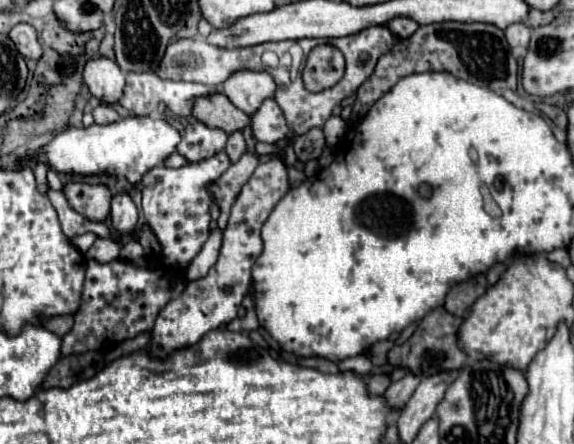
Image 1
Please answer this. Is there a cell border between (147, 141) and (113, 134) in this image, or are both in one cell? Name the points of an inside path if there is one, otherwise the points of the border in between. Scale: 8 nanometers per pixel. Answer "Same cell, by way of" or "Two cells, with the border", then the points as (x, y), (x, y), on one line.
Same cell, by way of (136, 136)

